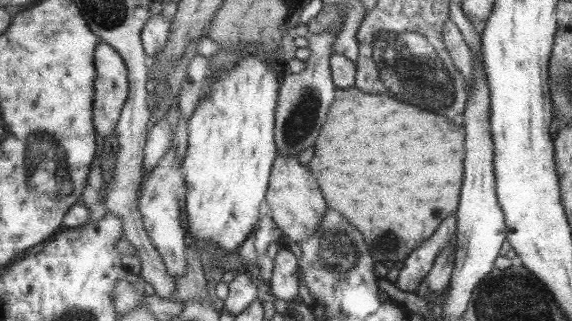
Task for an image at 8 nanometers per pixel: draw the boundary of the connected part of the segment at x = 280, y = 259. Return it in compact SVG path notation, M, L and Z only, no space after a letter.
M281 245L273 258L273 269L269 278L271 293L284 302L292 302L298 295L302 295L302 288L296 270L298 263L292 252Z

